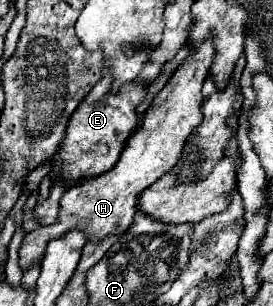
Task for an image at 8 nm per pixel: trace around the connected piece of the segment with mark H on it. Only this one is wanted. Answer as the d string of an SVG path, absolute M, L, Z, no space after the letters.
M204 39L198 47L194 47L188 57L182 61L182 65L174 71L174 75L170 77L170 81L166 83L166 87L154 97L152 105L148 107L146 115L144 115L144 121L142 121L142 127L128 139L118 163L98 175L98 177L90 177L90 179L82 179L80 183L72 185L66 195L62 197L62 207L60 207L60 219L56 225L48 225L48 227L40 227L32 233L28 233L22 241L22 247L20 247L20 267L26 269L32 261L36 261L40 255L44 255L46 251L46 243L50 239L54 239L54 235L62 235L74 227L82 227L82 231L88 235L88 239L92 241L100 241L104 239L106 235L116 235L116 233L124 233L132 223L134 223L134 215L136 215L136 205L138 205L138 197L140 193L150 187L154 181L158 181L170 167L176 165L176 161L180 159L182 151L184 151L184 145L188 141L188 137L194 133L194 129L202 123L202 103L204 103L204 97L202 97L202 83L204 79L208 77L210 73L210 65L214 61L214 55L216 55L216 49L214 49L214 43L212 39Z

